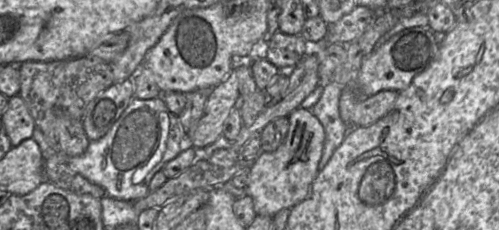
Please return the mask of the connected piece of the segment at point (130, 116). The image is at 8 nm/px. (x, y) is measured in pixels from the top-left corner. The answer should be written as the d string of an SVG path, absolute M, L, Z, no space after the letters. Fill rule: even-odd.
M133 97L119 119L100 139L89 141L86 151L69 158L72 170L102 187L106 195L121 201L146 197L154 174L181 151L192 147L178 119L161 97L148 100Z

